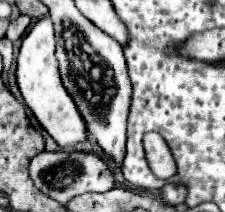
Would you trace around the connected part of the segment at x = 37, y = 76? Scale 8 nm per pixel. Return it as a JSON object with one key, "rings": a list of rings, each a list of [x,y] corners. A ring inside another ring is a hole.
{"rings":[[[40,18],[22,40],[18,60],[16,60],[16,84],[20,88],[26,106],[32,110],[40,126],[52,136],[52,140],[64,152],[76,152],[78,144],[86,142],[88,130],[84,118],[80,118],[80,112],[76,110],[76,102],[72,102],[68,90],[64,90],[54,48],[56,48],[56,38],[54,38],[52,20]]]}

